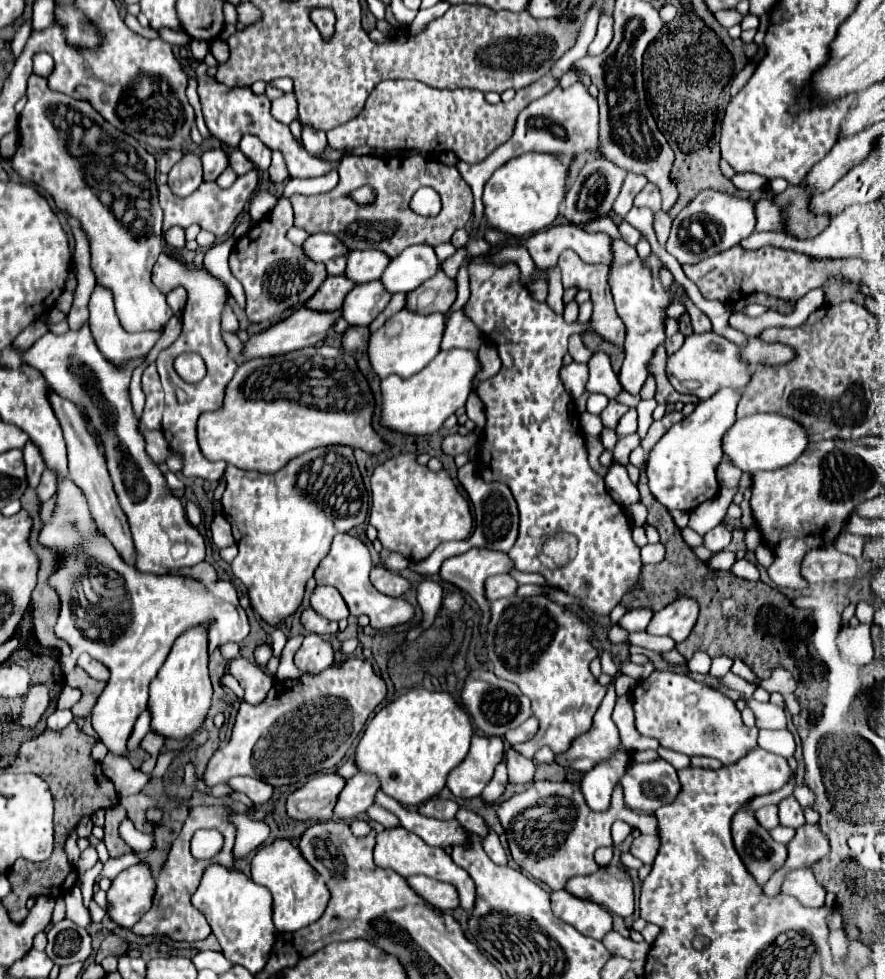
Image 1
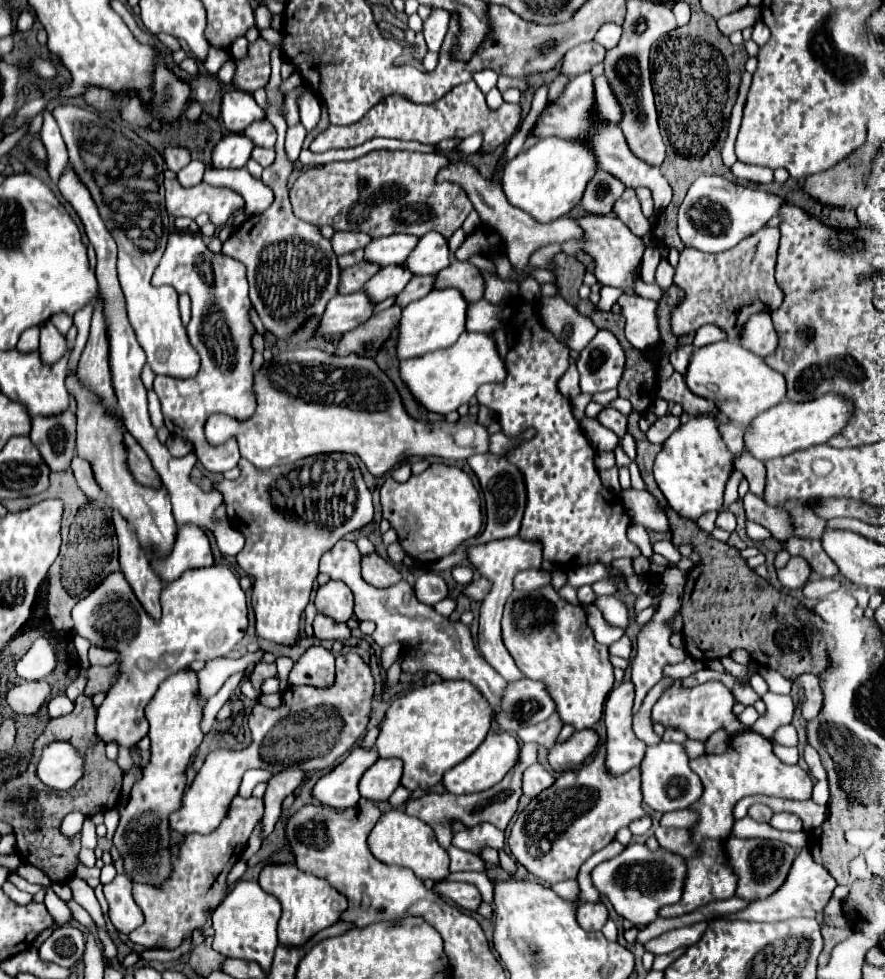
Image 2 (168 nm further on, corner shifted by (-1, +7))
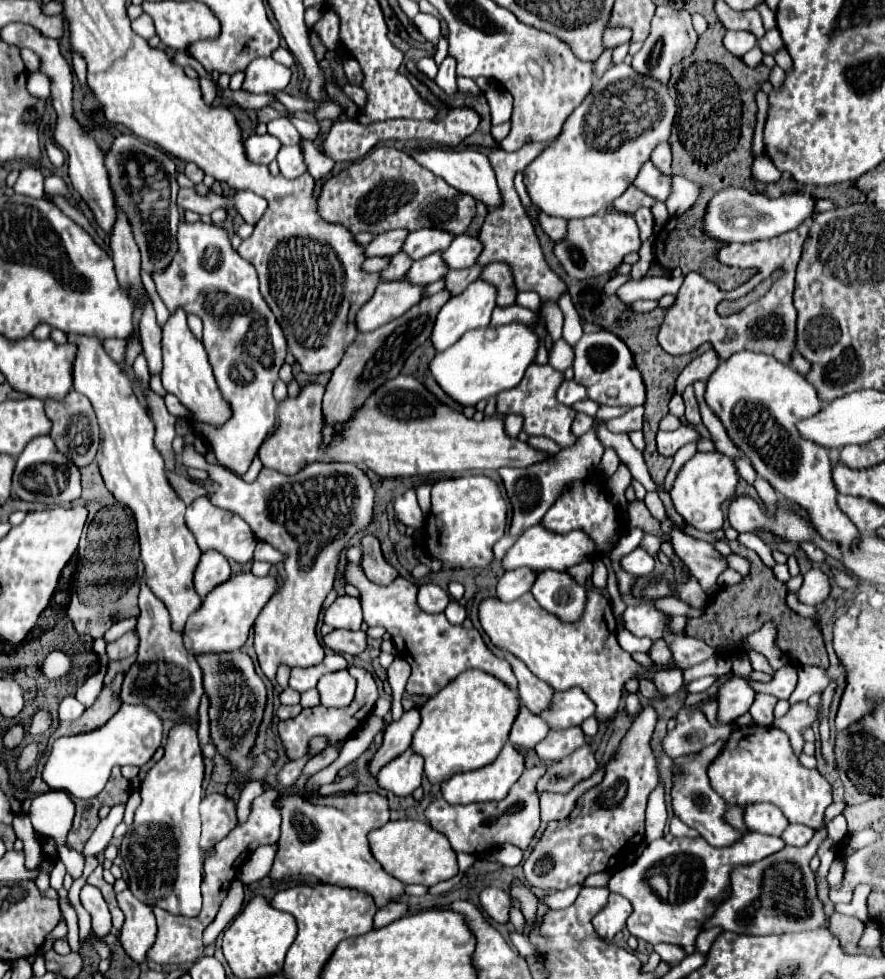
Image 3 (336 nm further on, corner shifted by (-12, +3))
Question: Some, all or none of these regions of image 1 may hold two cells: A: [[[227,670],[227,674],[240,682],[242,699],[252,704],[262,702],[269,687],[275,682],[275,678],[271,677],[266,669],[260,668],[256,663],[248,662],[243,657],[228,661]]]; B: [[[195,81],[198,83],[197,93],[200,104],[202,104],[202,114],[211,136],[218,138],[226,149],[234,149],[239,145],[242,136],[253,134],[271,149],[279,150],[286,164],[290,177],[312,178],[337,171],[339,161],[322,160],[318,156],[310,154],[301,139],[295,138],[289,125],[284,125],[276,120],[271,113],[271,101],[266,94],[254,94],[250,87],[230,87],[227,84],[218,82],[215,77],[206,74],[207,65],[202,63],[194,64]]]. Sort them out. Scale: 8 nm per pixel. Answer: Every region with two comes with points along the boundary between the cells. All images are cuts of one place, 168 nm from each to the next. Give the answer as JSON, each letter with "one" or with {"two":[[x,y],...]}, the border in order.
{"A":"one","B":"one"}

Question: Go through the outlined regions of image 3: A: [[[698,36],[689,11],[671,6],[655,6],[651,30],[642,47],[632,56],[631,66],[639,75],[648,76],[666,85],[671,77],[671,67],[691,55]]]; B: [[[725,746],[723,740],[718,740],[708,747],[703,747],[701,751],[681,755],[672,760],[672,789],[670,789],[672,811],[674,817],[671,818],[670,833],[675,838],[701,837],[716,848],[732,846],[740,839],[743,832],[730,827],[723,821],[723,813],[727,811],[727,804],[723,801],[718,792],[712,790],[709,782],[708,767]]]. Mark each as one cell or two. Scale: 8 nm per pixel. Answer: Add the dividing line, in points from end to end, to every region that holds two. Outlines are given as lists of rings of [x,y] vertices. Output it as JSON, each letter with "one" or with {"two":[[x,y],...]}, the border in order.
{"A":"one","B":{"two":[[674,816],[696,830],[701,836]]}}

